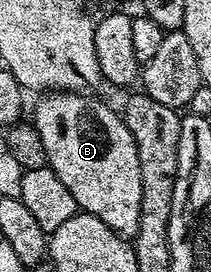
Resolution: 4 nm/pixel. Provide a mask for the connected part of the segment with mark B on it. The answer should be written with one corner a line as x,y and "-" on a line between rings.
77,92
44,95
40,99
43,101
35,108
33,127
45,146
47,167
55,171
65,186
69,186
69,194
73,194
80,209
101,218
101,222
118,236
133,238
141,222
141,162
137,158
137,142
133,142
133,134
122,115
95,99
99,98

